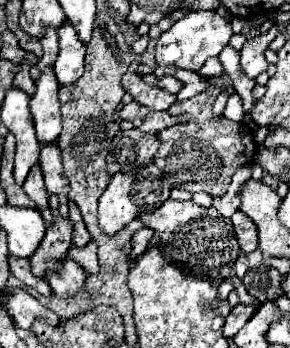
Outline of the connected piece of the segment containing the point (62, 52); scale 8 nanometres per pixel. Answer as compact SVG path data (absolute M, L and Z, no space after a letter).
M65 21L57 29L57 35L59 35L59 53L57 53L57 61L55 61L53 69L55 69L59 83L67 85L67 83L77 81L83 75L85 45L79 41L79 37L69 21Z

